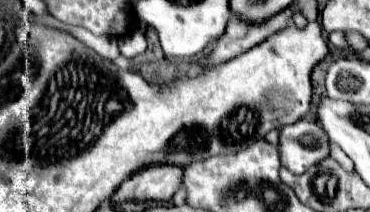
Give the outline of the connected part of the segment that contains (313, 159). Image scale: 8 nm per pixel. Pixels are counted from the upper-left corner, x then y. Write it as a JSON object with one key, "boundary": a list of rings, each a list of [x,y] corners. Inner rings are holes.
{"boundary":[[[303,118],[281,130],[281,164],[293,174],[303,174],[329,156],[329,138],[319,122]]]}

